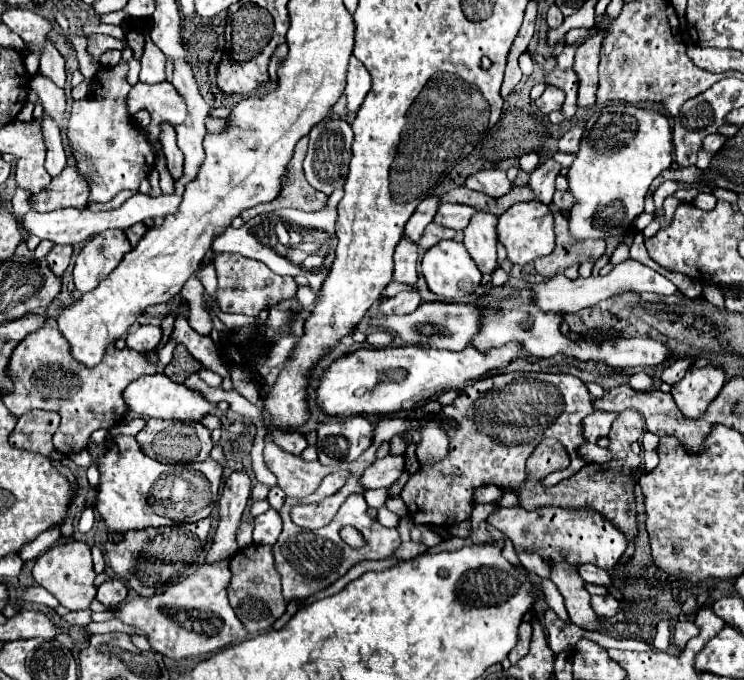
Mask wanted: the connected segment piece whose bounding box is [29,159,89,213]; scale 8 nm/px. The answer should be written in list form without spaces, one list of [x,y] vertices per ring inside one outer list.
[[[69,159],[63,173],[49,183],[49,189],[45,193],[33,195],[29,199],[33,209],[41,213],[61,207],[85,209],[87,201],[89,201],[89,181],[79,173],[77,163],[73,159]]]

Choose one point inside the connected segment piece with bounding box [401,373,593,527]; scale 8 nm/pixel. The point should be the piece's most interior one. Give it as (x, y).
(501, 419)

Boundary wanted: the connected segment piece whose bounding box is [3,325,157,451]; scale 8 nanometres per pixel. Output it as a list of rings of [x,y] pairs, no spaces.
[[[45,325],[35,333],[27,335],[17,345],[9,361],[9,373],[15,383],[13,391],[3,397],[5,407],[21,417],[25,411],[45,409],[61,415],[61,425],[55,437],[81,437],[81,451],[87,447],[89,435],[101,427],[109,429],[127,415],[127,405],[121,397],[123,389],[141,375],[157,373],[157,367],[145,359],[143,353],[133,349],[115,349],[113,345],[105,351],[103,363],[87,369],[69,355],[69,343],[61,337],[55,325]]]

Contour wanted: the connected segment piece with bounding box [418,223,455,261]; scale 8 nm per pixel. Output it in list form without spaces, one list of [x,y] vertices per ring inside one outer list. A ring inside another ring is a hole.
[[[429,223],[429,225],[425,227],[425,233],[421,235],[421,241],[418,243],[420,251],[419,261],[421,261],[429,247],[433,247],[435,243],[439,243],[439,241],[443,241],[443,239],[455,239],[455,231],[453,231],[453,229],[447,229],[447,227],[441,227],[441,225],[437,225],[437,223]]]

